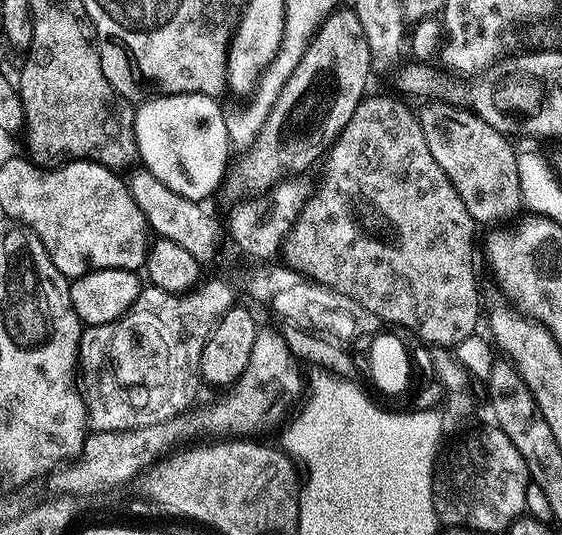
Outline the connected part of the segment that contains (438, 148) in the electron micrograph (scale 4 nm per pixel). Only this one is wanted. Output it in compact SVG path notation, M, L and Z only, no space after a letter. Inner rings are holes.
M435 108L439 109L418 110L421 130L431 155L451 179L474 222L491 223L520 210L521 188L516 148L511 147L495 126L472 110ZM444 111L447 112L447 120Z

